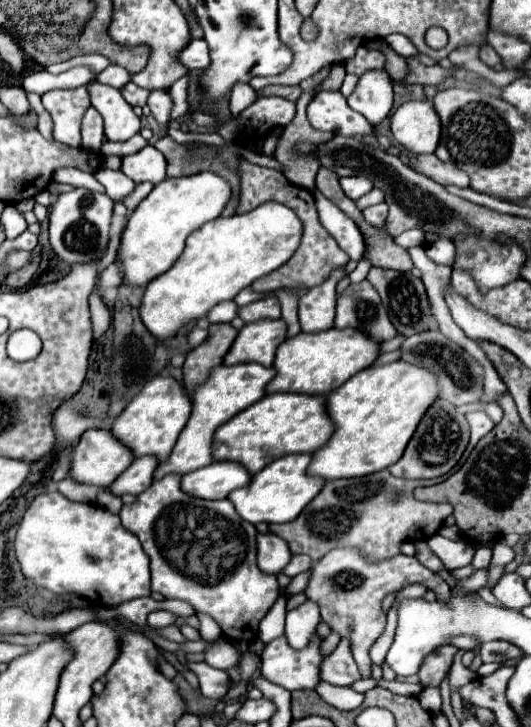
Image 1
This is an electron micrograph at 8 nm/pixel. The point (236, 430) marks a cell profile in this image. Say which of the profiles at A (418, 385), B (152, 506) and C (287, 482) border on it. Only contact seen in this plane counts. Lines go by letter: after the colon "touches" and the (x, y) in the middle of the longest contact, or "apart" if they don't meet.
A: touches (332, 421)
B: apart
C: touches (281, 457)

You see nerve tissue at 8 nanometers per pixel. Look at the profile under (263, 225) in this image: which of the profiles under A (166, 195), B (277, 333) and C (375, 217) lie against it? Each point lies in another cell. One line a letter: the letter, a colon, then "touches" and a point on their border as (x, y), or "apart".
A: touches (183, 249)
B: apart
C: apart

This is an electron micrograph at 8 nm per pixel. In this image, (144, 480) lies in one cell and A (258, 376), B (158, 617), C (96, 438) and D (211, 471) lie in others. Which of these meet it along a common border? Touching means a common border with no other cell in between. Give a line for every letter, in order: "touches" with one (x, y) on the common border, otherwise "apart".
A: touches (154, 470)
B: apart
C: touches (121, 473)
D: apart

